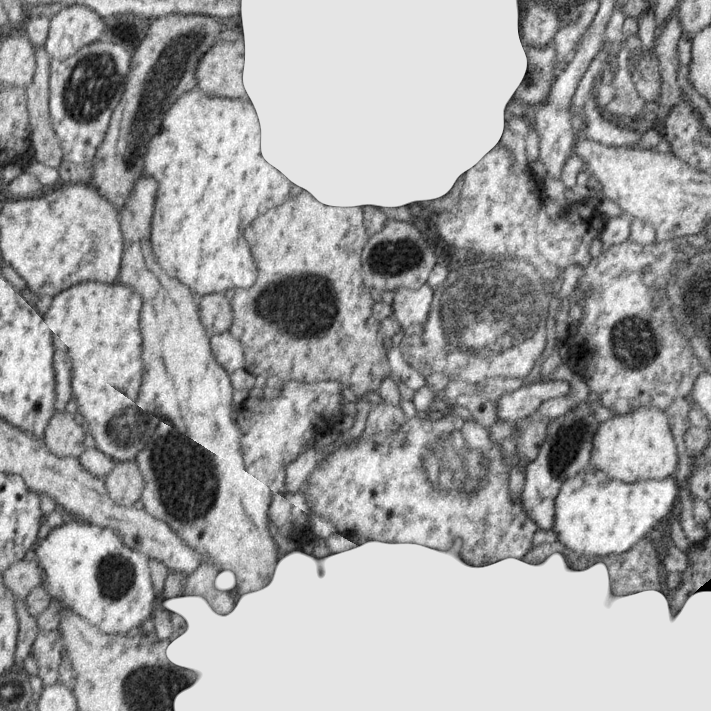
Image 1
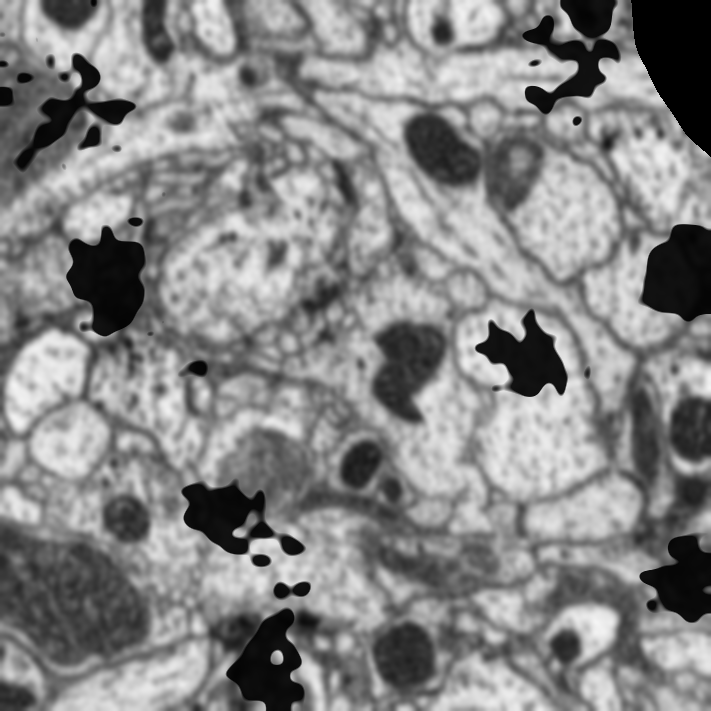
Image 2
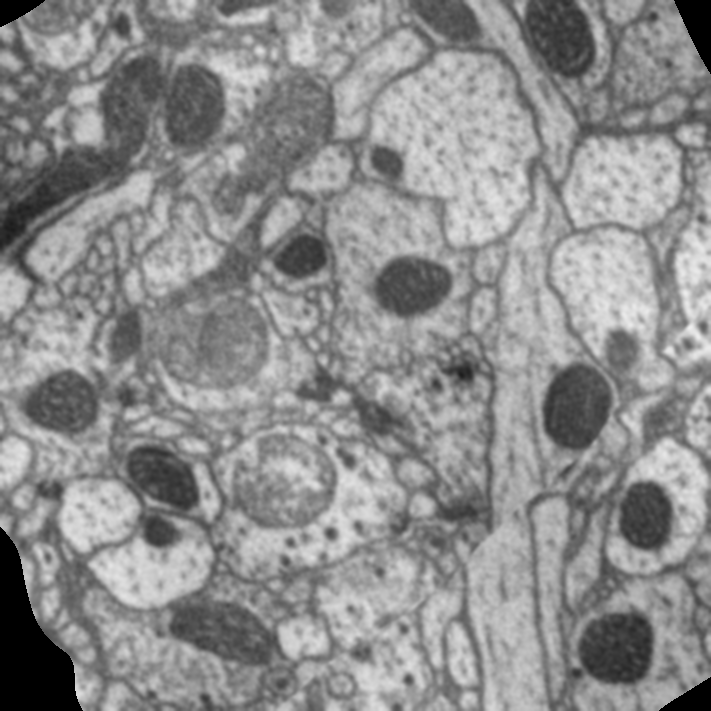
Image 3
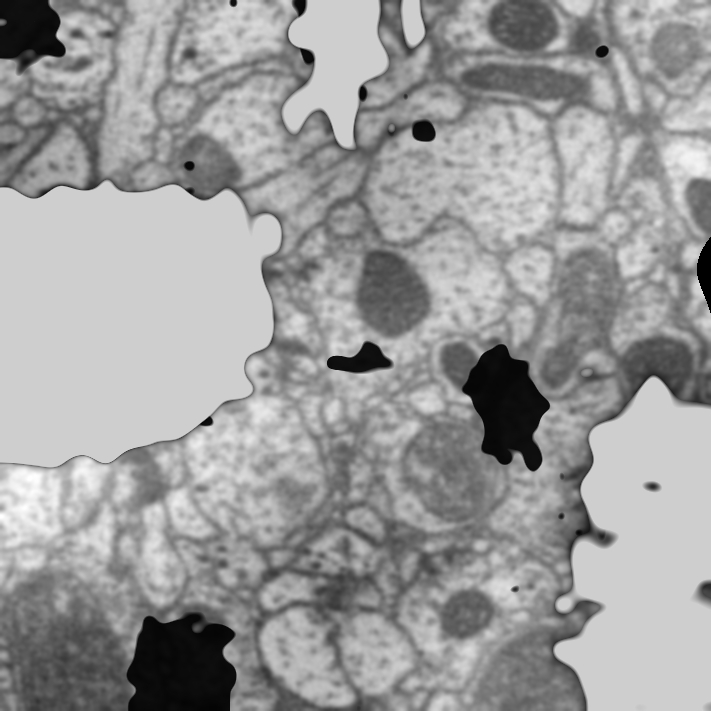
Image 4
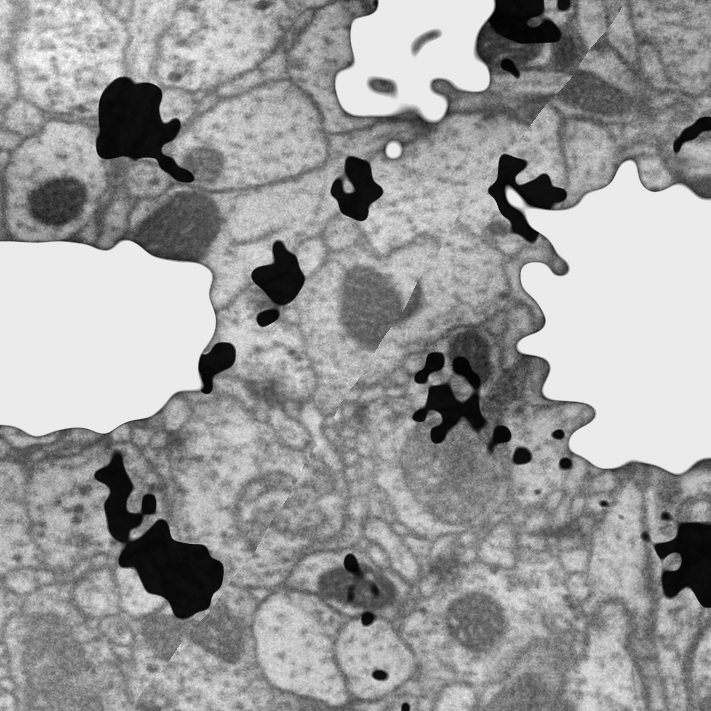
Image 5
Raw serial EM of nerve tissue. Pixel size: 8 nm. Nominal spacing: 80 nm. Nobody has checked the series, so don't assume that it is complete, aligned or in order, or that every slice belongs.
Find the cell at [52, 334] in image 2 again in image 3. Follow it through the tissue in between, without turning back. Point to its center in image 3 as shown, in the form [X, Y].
[170, 557]

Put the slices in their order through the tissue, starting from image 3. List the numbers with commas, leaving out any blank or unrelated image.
3, 5, 1, 4, 2

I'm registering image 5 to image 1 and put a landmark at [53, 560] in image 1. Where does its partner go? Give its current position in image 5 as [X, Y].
[54, 141]

